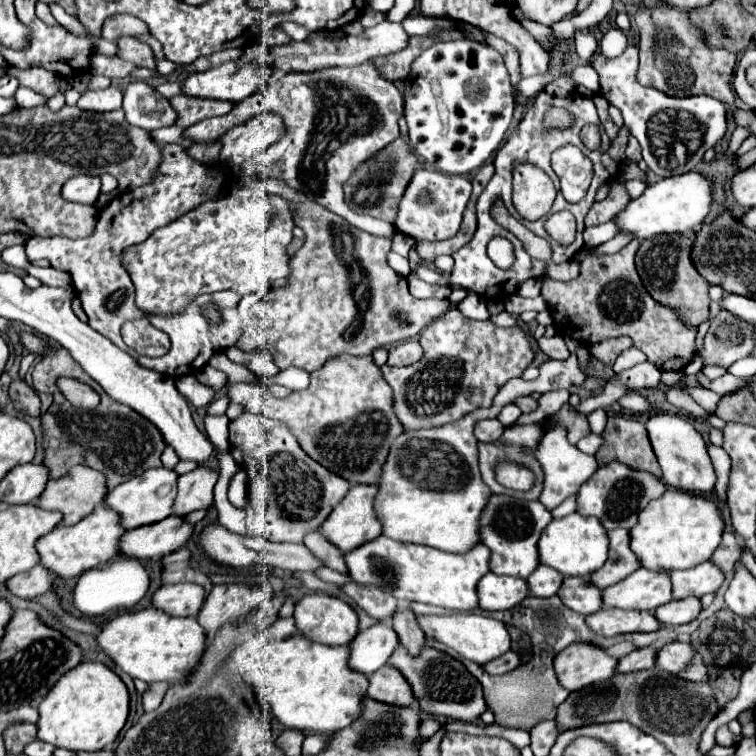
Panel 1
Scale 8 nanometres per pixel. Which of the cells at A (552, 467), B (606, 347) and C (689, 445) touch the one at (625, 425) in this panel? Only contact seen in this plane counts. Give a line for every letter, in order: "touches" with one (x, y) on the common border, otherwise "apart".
A: touches (596, 460)
B: apart
C: touches (653, 450)

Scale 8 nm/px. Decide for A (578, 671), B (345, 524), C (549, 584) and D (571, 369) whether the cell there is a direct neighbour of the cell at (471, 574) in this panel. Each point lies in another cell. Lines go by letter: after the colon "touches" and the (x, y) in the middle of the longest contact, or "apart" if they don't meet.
A: apart
B: touches (362, 544)
C: apart
D: touches (429, 545)

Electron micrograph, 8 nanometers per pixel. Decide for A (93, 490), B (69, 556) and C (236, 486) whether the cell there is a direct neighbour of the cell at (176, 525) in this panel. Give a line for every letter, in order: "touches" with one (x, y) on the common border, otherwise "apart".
A: apart
B: touches (120, 542)
C: apart

